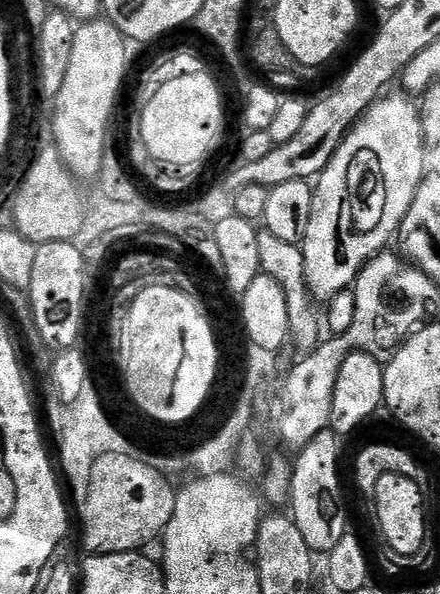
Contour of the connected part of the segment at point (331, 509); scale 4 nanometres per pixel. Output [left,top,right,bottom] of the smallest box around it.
[288,431,348,555]

